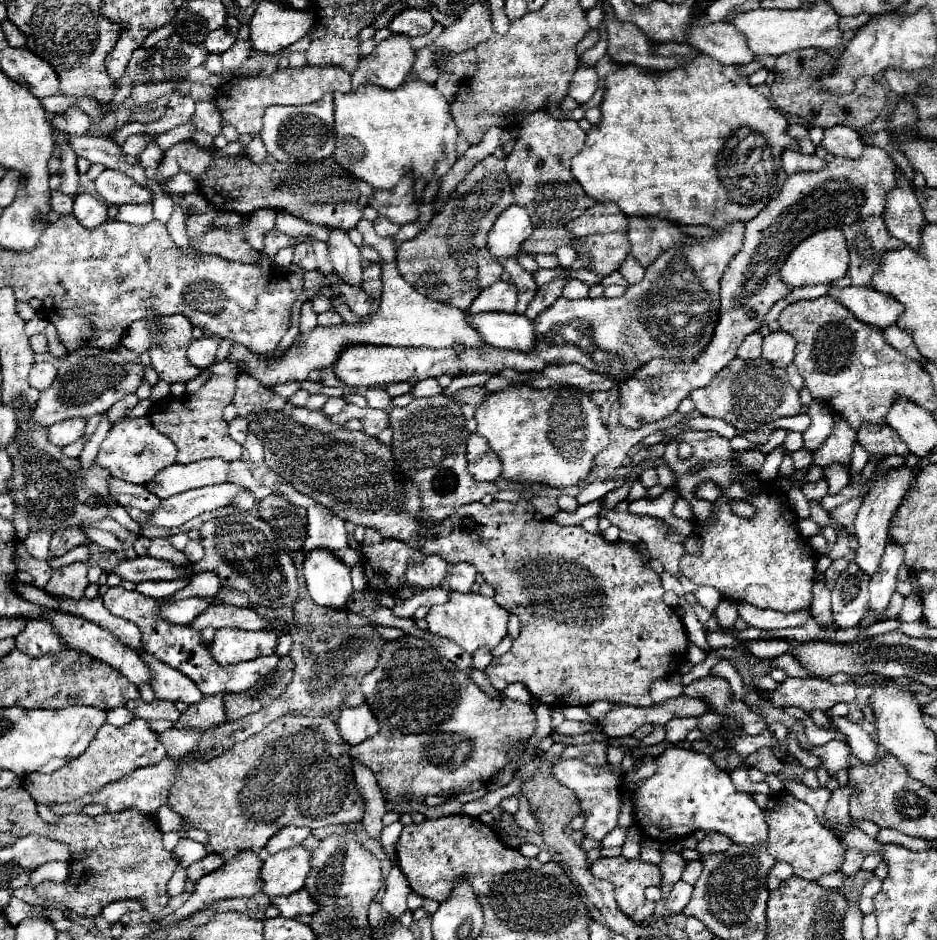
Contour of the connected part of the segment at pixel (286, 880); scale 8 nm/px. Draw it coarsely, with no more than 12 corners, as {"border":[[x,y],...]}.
{"border":[[298,845],[260,869],[266,897],[304,887],[310,853]]}

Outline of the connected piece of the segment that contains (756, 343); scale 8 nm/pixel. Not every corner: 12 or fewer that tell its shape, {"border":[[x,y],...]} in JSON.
{"border":[[750,333],[738,347],[740,359],[758,359],[762,337]]}

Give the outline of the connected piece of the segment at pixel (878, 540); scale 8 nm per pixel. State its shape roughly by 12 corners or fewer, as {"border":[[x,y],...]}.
{"border":[[912,467],[878,477],[854,519],[856,563],[872,577],[888,525],[914,475]]}

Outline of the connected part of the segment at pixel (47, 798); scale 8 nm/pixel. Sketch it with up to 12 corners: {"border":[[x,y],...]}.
{"border":[[146,719],[102,725],[54,773],[28,773],[36,803],[70,803],[166,757]]}

